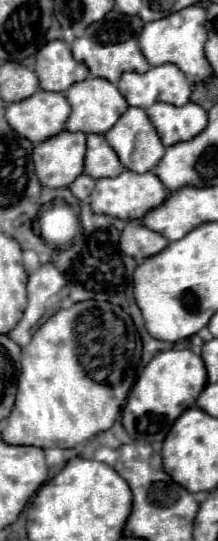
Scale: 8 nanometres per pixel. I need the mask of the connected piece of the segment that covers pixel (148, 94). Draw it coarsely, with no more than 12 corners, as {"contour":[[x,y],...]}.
{"contour":[[171,63],[123,73],[117,89],[131,107],[185,105],[191,85]]}

